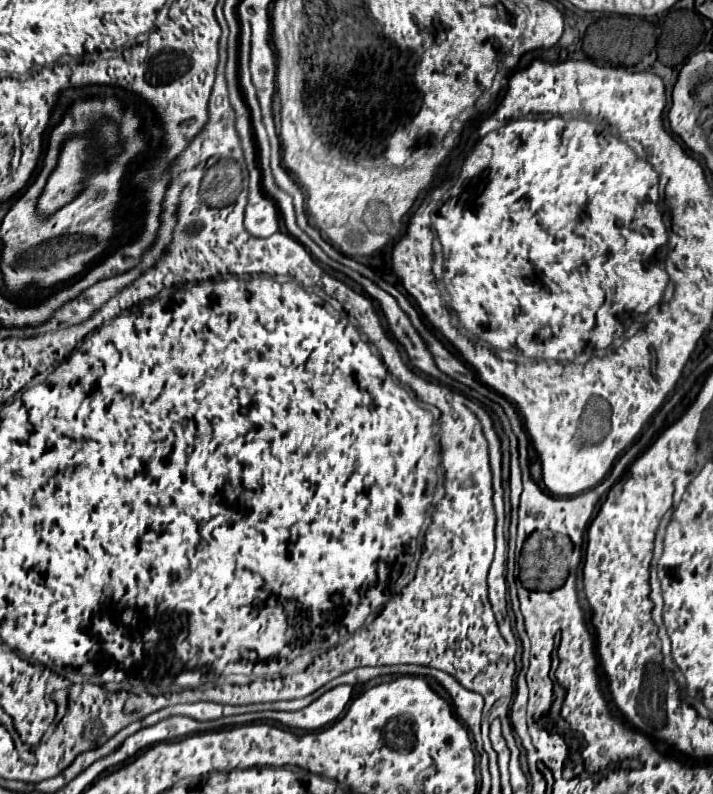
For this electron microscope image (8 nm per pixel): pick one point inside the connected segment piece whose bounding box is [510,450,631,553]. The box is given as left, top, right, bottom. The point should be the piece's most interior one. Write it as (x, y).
(571, 515)

